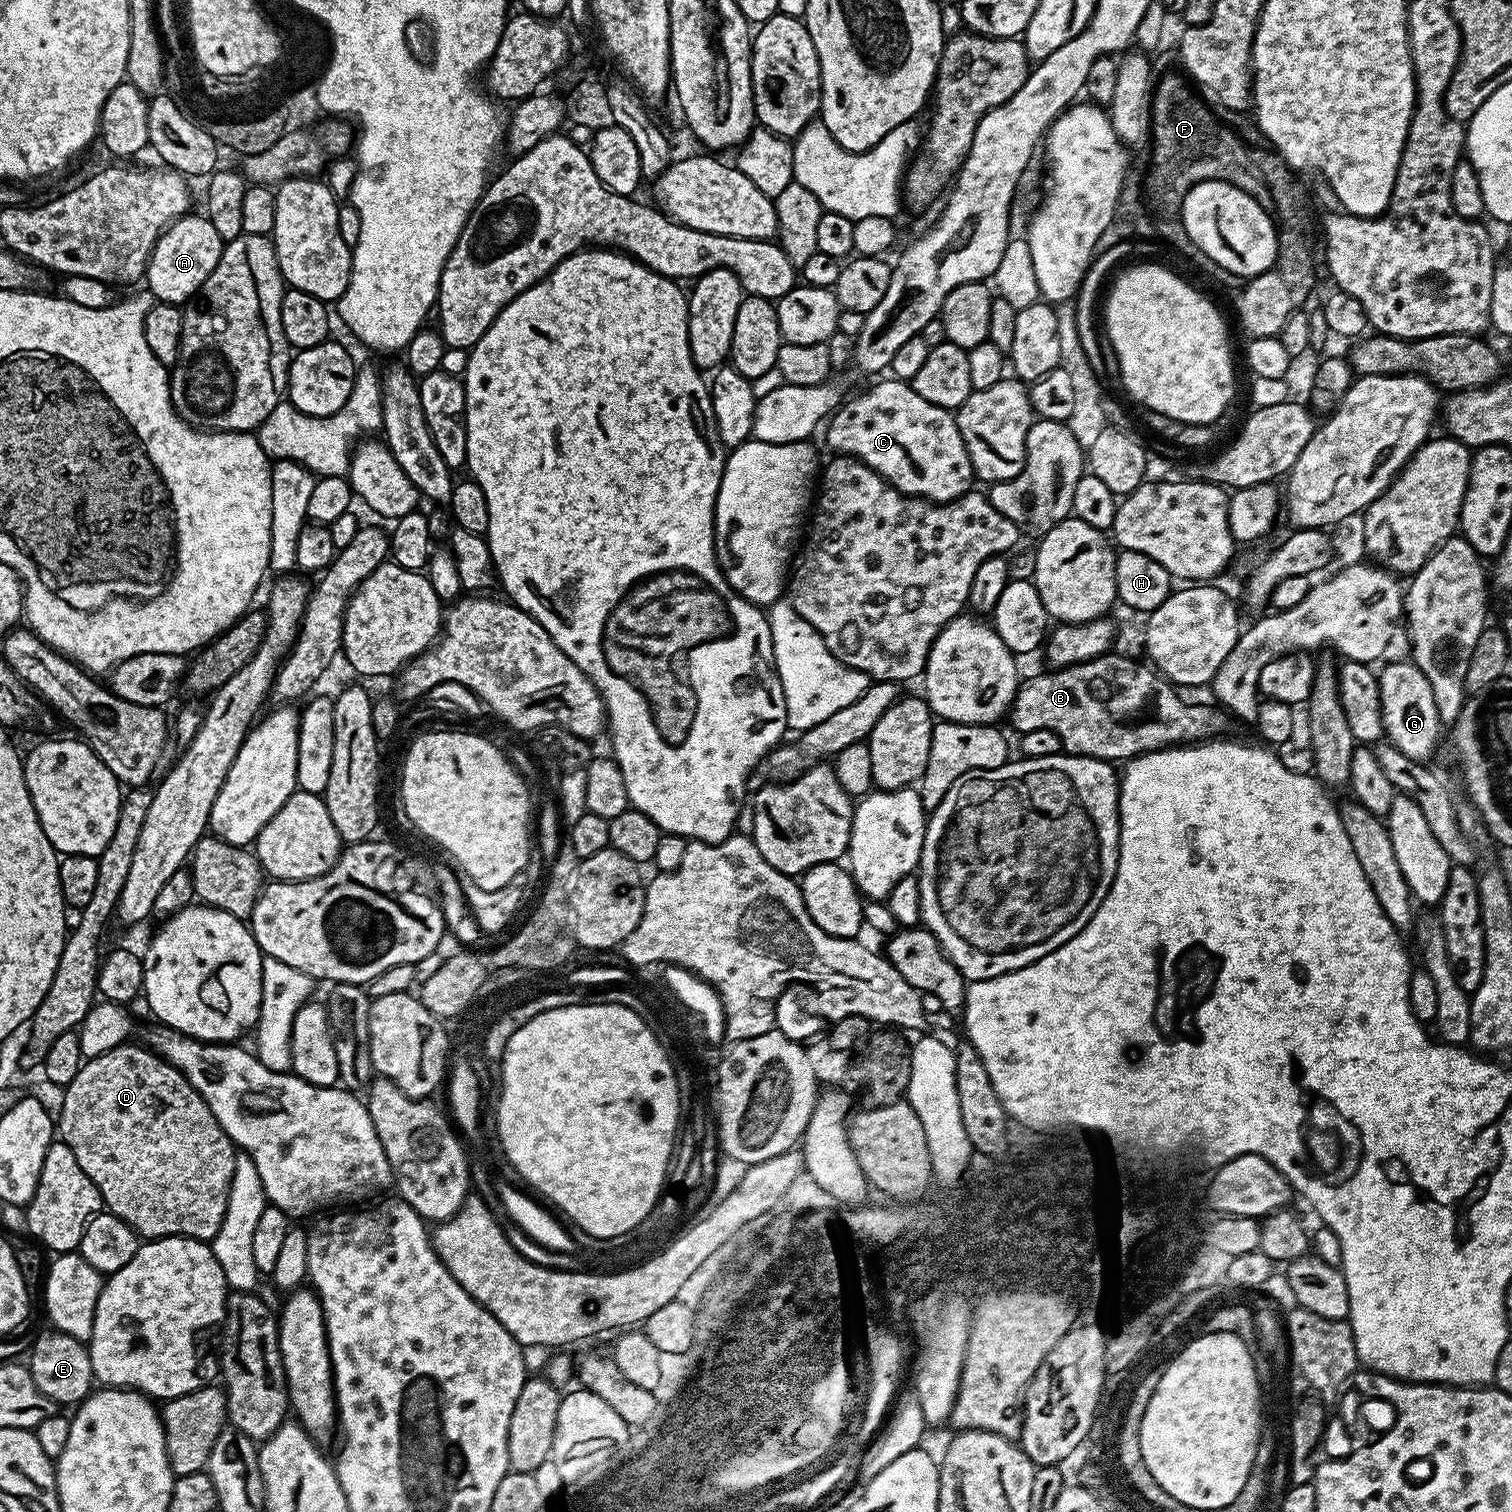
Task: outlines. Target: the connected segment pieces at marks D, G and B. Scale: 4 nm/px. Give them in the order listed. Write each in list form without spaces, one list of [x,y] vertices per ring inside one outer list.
[[[125,1042],[101,1056],[85,1059],[78,1074],[74,1074],[72,1081],[63,1089],[64,1101],[60,1104],[60,1116],[58,1112],[59,1139],[66,1146],[70,1146],[70,1150],[74,1150],[74,1158],[78,1158],[78,1166],[82,1166],[90,1182],[98,1186],[98,1194],[104,1200],[104,1208],[113,1216],[122,1218],[122,1222],[130,1225],[137,1236],[148,1240],[158,1240],[162,1236],[189,1236],[192,1240],[211,1242],[218,1234],[218,1226],[222,1226],[222,1218],[226,1214],[226,1202],[230,1194],[230,1182],[234,1178],[234,1162],[238,1148],[219,1125],[218,1118],[211,1113],[210,1106],[199,1096],[198,1090],[174,1065],[143,1043],[141,1045],[132,1043]]]
[[[1404,660],[1397,664],[1388,664],[1378,672],[1380,716],[1384,719],[1384,736],[1387,743],[1402,750],[1406,758],[1428,762],[1431,761],[1432,751],[1440,740],[1440,711],[1434,702],[1434,690],[1430,690],[1426,674],[1422,674],[1417,664]]]
[[[1105,654],[1095,656],[1093,660],[1086,662],[1078,662],[1071,664],[1065,668],[1055,670],[1044,670],[1040,676],[1034,677],[1032,680],[1023,681],[1016,689],[1016,697],[1012,700],[1010,709],[1010,717],[1012,716],[1012,724],[1017,728],[1017,733],[1036,730],[1053,731],[1058,736],[1063,744],[1063,751],[1073,756],[1089,756],[1095,760],[1106,760],[1109,762],[1127,762],[1135,756],[1141,756],[1143,752],[1157,752],[1160,748],[1170,748],[1173,746],[1183,745],[1185,742],[1203,742],[1221,735],[1220,732],[1227,726],[1228,722],[1223,714],[1219,712],[1219,707],[1211,708],[1208,704],[1188,704],[1184,705],[1180,701],[1180,696],[1175,687],[1170,686],[1169,681],[1155,667],[1149,666],[1147,663],[1139,664],[1136,660],[1131,660],[1128,656],[1112,656],[1113,654]]]

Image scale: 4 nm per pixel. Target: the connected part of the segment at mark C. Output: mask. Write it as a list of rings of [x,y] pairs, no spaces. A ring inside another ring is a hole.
[[[887,378],[853,400],[845,399],[827,421],[828,444],[836,454],[854,456],[907,496],[953,503],[973,487],[974,473],[955,415],[926,402],[907,380]]]

